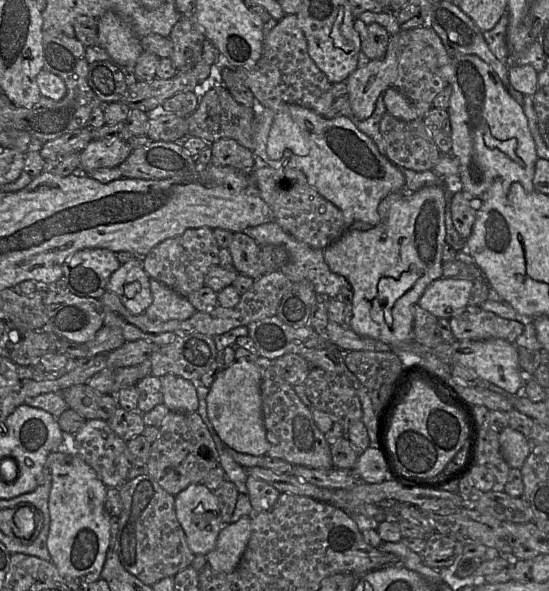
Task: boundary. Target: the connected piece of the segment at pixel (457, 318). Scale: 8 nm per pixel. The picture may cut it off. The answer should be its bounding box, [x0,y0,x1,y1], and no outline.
[449,304,523,343]

